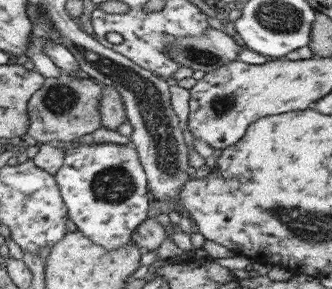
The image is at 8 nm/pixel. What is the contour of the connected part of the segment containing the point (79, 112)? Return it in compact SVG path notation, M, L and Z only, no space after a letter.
M62 72L59 77L44 78L43 85L27 104L29 127L26 133L42 144L54 141L73 143L102 127L98 111L101 96L101 85L87 76L72 76Z

